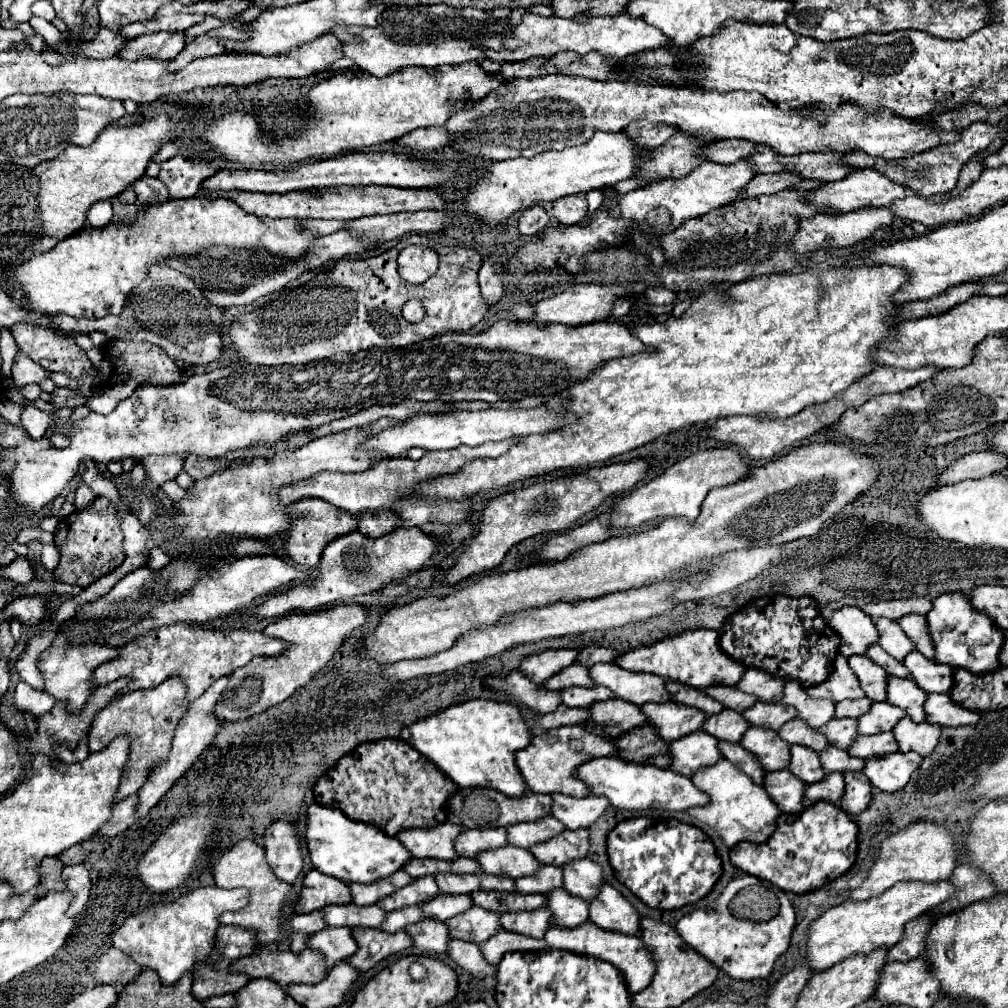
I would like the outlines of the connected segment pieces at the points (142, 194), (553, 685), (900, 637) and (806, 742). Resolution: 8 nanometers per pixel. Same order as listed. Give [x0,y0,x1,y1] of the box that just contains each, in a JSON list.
[[134,176,168,208],[544,662,596,690],[876,618,916,660],[778,718,828,752]]

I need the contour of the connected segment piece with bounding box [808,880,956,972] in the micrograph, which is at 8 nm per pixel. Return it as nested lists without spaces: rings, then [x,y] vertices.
[[[950,880],[940,882],[900,882],[888,888],[882,896],[864,900],[864,902],[852,902],[846,900],[844,904],[838,904],[824,912],[818,920],[810,926],[808,936],[808,964],[814,972],[826,970],[844,958],[852,954],[868,954],[874,948],[888,946],[892,948],[904,934],[906,922],[918,918],[920,914],[940,906],[950,896],[954,896],[954,884]]]

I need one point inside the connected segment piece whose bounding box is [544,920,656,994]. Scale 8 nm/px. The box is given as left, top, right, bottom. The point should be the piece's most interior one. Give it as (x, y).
(628, 953)

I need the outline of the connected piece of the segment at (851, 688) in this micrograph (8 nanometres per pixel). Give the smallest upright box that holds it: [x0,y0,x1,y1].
[806,654,864,702]

